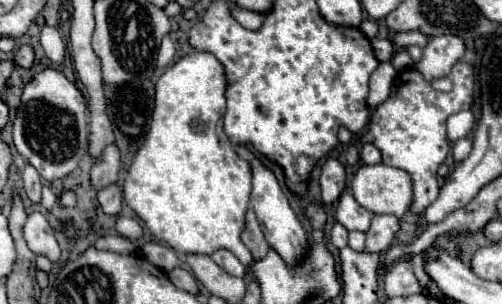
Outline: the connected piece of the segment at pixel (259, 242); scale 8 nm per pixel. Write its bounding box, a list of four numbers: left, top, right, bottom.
[241,207,269,259]

